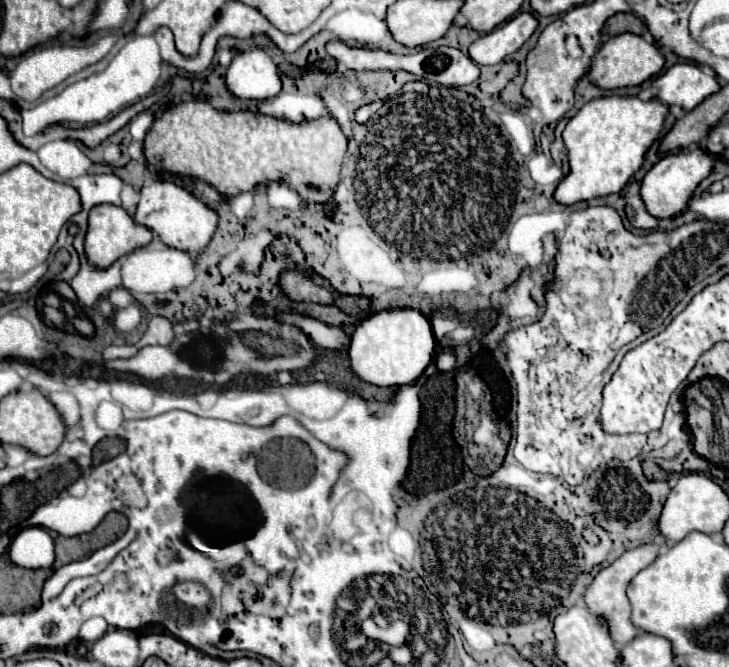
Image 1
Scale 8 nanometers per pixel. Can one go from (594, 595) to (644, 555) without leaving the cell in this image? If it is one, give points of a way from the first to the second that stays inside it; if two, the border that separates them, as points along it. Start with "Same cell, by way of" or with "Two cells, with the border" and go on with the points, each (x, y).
Same cell, by way of (622, 579)

